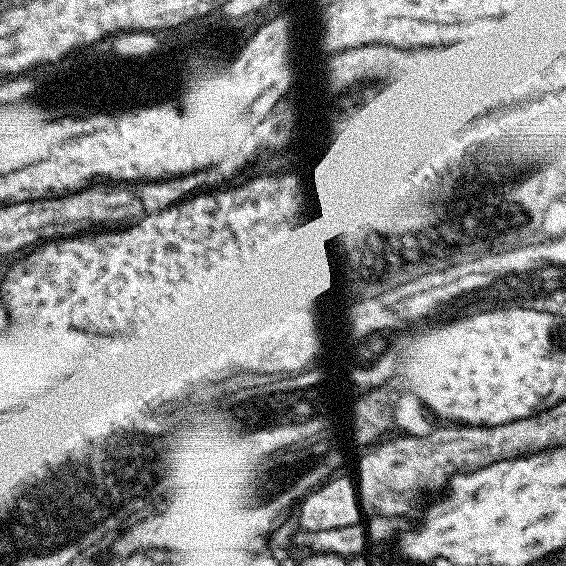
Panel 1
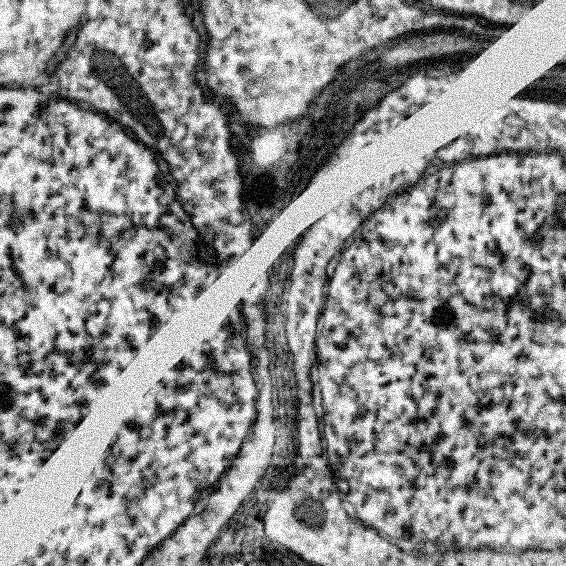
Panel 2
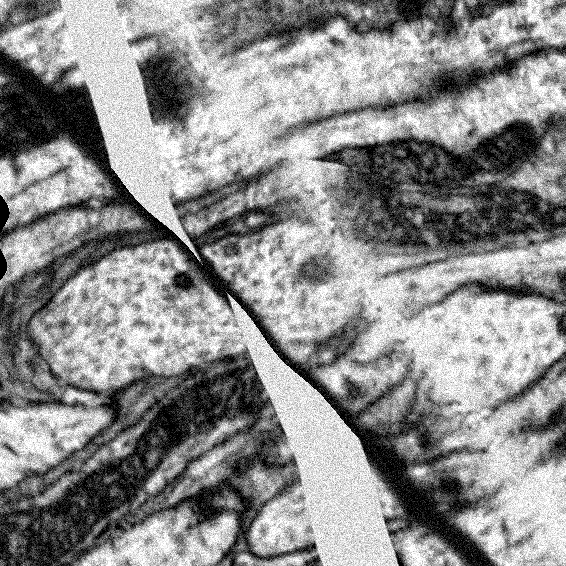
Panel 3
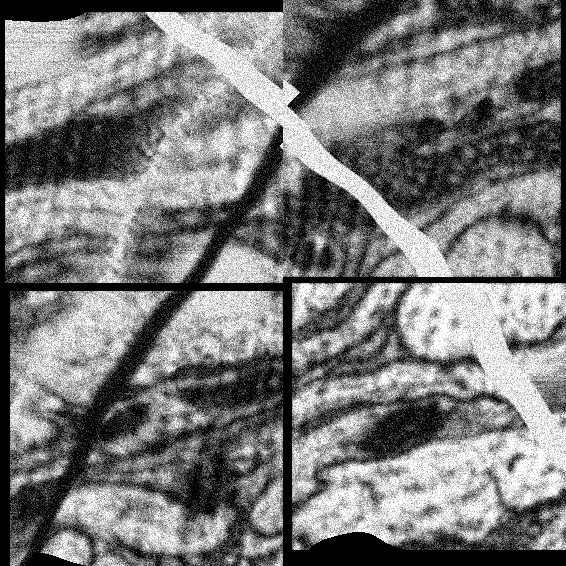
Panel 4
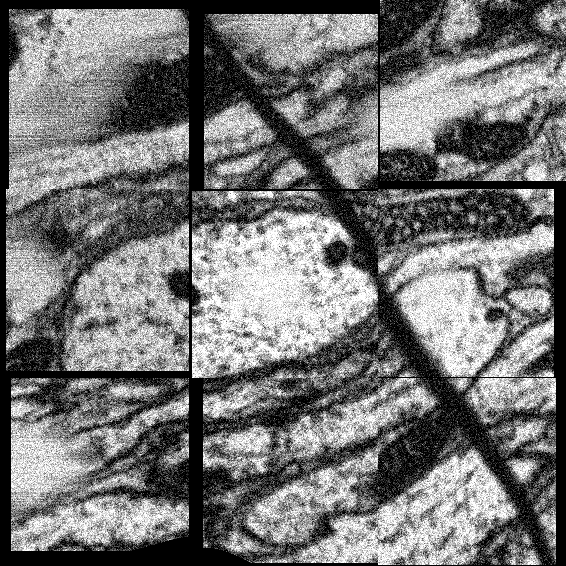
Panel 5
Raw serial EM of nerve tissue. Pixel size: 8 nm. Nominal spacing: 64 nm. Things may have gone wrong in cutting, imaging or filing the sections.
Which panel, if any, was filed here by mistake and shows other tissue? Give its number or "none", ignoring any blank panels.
2

